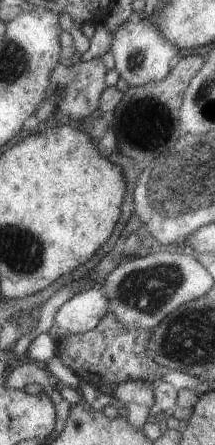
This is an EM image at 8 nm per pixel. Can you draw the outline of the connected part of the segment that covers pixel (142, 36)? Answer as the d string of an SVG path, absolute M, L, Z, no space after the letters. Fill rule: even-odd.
M148 17L135 20L134 22L126 21L114 29L111 36L112 45L109 52L114 57L114 67L120 79L124 79L129 87L138 87L148 83L156 83L164 79L178 57L178 47L168 43L156 29L156 21L150 21Z

